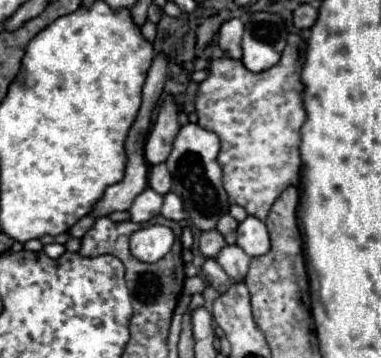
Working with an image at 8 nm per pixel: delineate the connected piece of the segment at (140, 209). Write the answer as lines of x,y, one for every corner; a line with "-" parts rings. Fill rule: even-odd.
145,188
145,190
135,198
133,206
129,208
131,220
133,220
133,222
147,222
147,220
151,220
153,216
159,214
161,204
163,204
163,196
157,194
155,190
151,190
151,188

